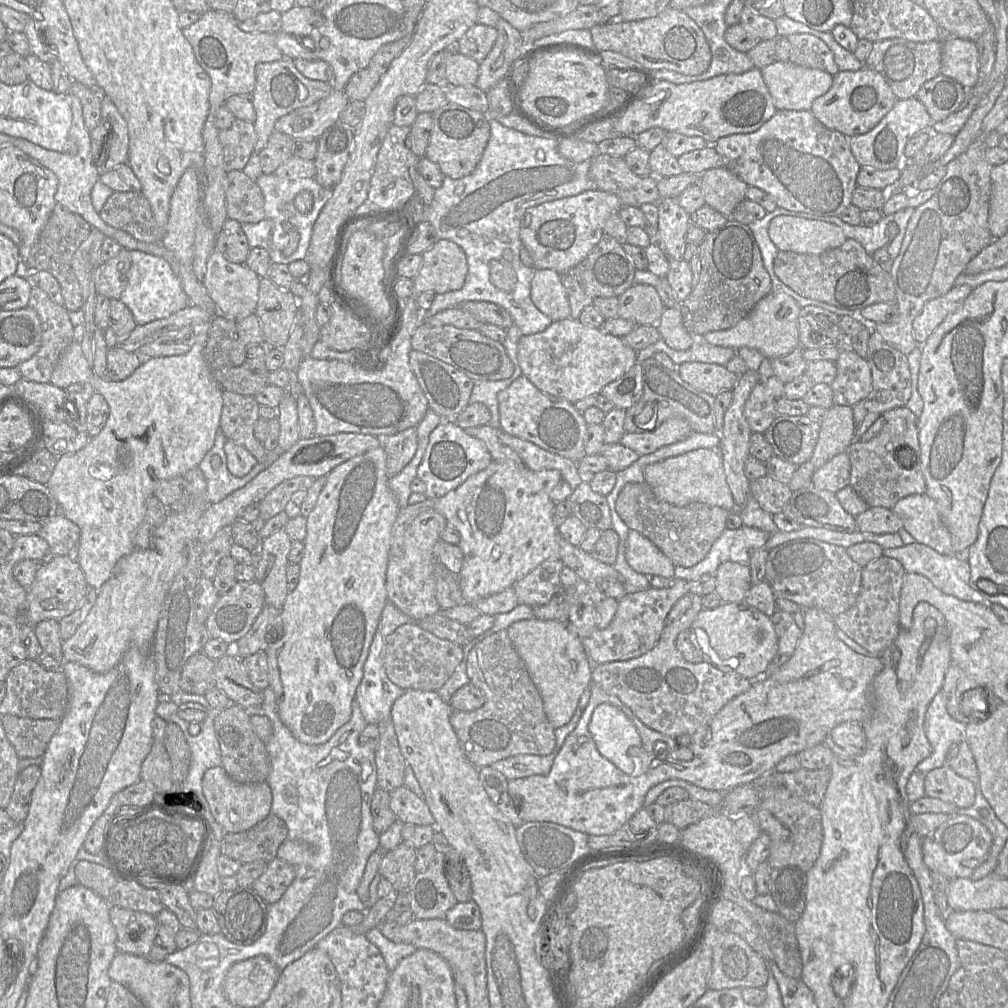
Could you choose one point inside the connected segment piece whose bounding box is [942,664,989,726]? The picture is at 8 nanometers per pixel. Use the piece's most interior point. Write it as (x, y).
(956, 682)

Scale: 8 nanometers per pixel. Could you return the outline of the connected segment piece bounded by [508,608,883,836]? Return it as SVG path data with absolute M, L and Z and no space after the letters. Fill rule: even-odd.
M807 608L804 611L804 628L802 630L801 638L795 648L793 655L790 657L788 661L786 661L782 666L780 666L769 678L767 679L756 679L753 680L749 689L740 695L734 697L730 700L706 725L699 728L691 735L682 735L678 738L672 738L670 736L666 736L660 732L657 732L645 724L643 724L630 710L629 707L625 706L623 703L619 705L619 709L627 716L627 718L632 722L634 727L637 730L641 738L641 746L634 747L631 746L627 750L627 754L631 757L634 763L633 771L628 775L621 771L618 767L616 767L612 762L610 762L605 757L602 757L598 752L596 745L591 737L591 734L588 729L588 724L593 713L595 707L601 703L609 703L610 695L607 694L603 689L601 689L597 685L590 685L590 697L589 701L583 710L579 721L574 728L574 730L568 734L564 743L562 744L558 754L556 755L551 769L546 775L533 775L525 778L518 778L514 780L508 781L508 792L512 798L514 806L518 809L519 817L524 822L552 822L559 825L563 825L565 827L571 828L576 831L583 832L587 835L609 835L614 833L617 829L619 829L622 825L627 823L632 816L640 809L644 808L644 798L648 790L655 786L658 783L661 783L665 780L669 779L681 779L687 781L691 784L694 784L698 787L707 790L716 790L721 792L726 792L731 790L737 786L750 784L752 781L757 779L763 774L767 774L770 771L774 770L776 764L789 755L798 754L799 752L811 748L817 744L823 743L826 735L838 724L846 721L864 723L867 721L873 713L873 705L871 702L871 685L876 677L876 675L881 671L883 664L879 657L876 656L863 656L861 654L856 653L852 649L850 649L847 645L845 645L841 640L839 640L835 634L836 626L834 621L830 615L825 613L823 610L818 608ZM656 742L663 742L666 744L666 754L662 754L660 752L655 753L654 747Z

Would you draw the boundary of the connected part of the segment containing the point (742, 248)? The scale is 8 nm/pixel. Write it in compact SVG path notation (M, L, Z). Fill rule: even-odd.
M733 219L718 229L708 232L699 245L700 277L690 295L678 307L683 325L689 333L705 335L708 332L726 330L734 327L746 317L754 306L771 293L772 283L764 267L761 251L750 228Z

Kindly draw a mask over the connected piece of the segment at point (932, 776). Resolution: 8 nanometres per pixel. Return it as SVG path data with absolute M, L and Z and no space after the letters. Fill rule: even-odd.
M949 766L926 773L924 788L925 796L951 803L956 808L969 808L975 801L976 785Z

